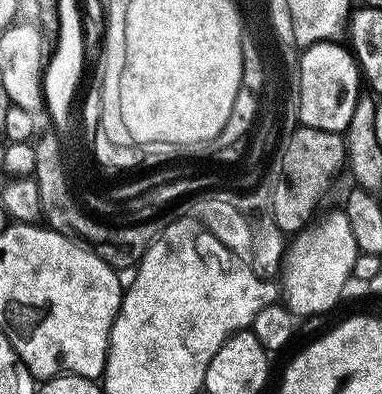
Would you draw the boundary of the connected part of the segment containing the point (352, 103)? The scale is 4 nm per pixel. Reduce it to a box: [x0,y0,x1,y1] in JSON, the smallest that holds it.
[298,40,362,134]

